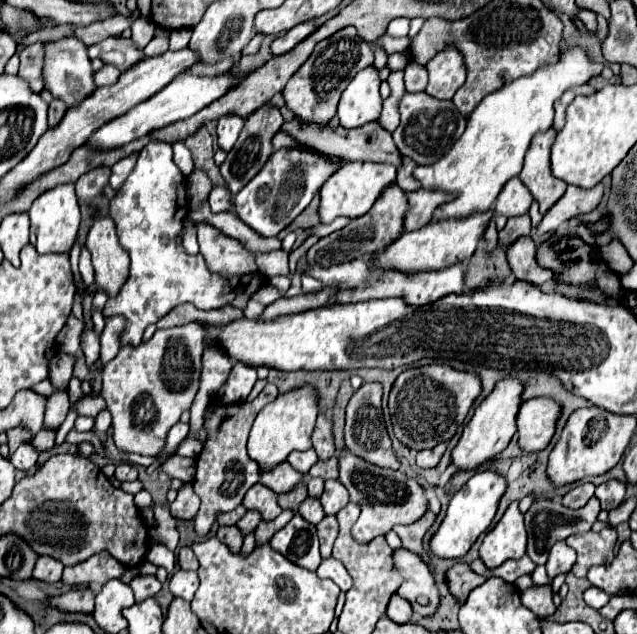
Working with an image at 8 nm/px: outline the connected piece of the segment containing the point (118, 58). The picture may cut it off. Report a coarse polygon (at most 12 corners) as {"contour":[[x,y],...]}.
{"contour":[[107,37],[87,47],[91,59],[127,71],[145,55],[131,39]]}

